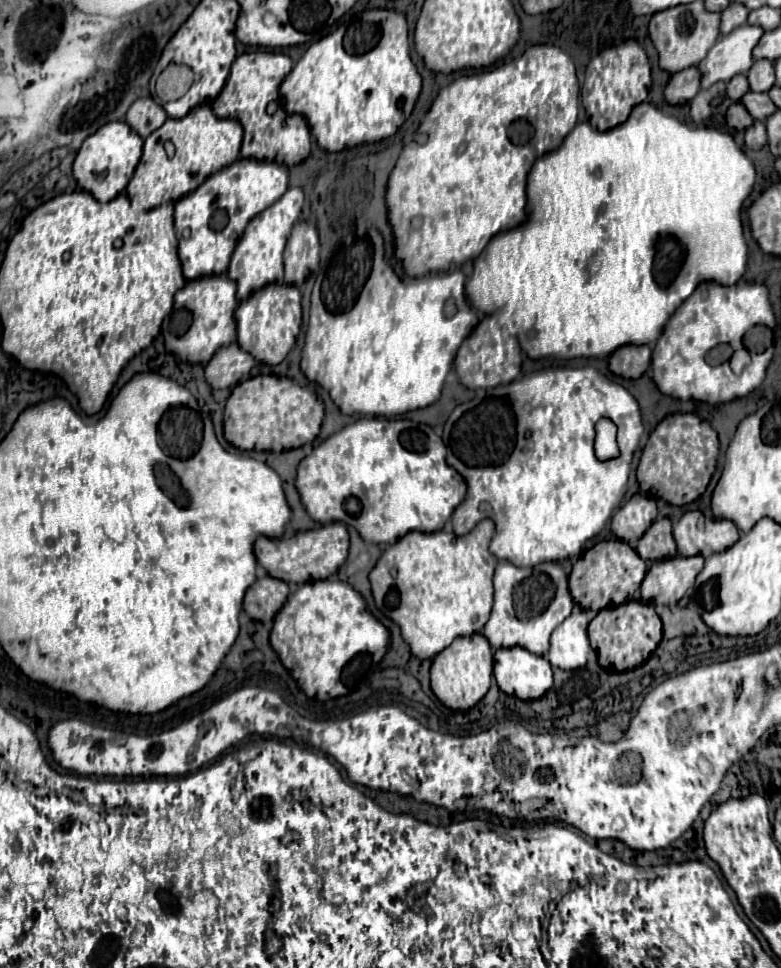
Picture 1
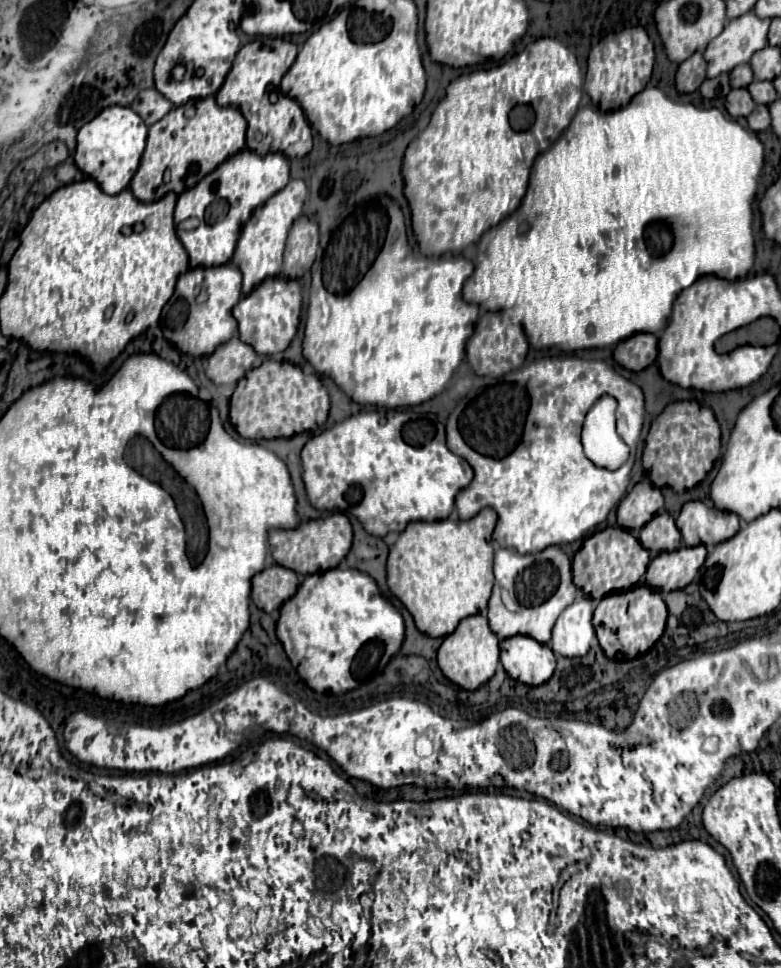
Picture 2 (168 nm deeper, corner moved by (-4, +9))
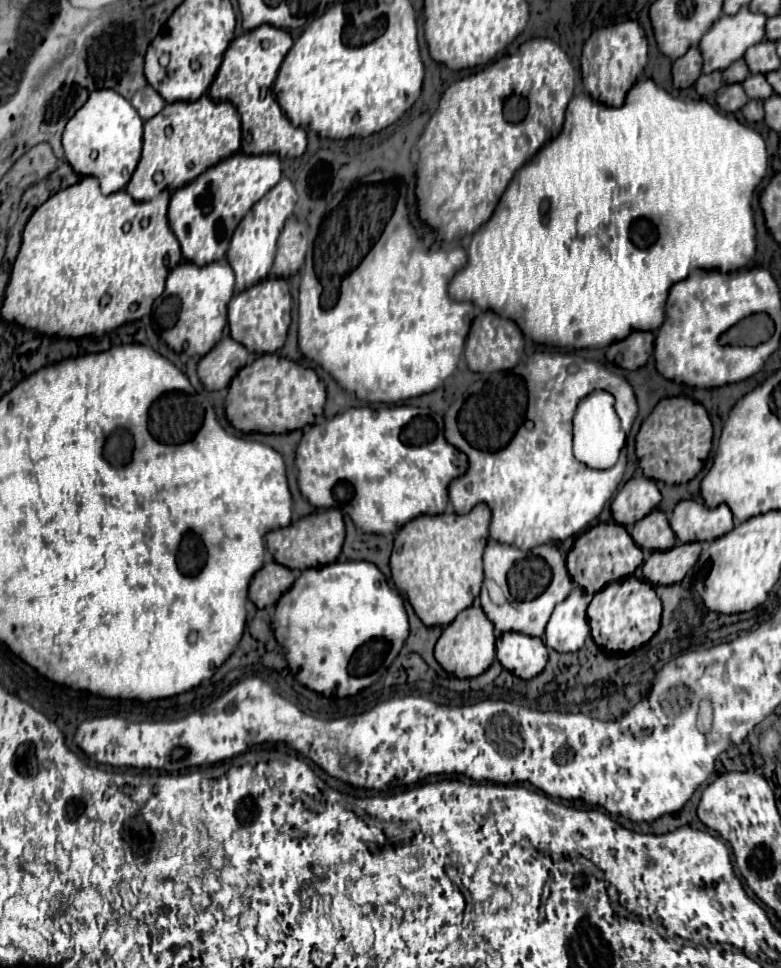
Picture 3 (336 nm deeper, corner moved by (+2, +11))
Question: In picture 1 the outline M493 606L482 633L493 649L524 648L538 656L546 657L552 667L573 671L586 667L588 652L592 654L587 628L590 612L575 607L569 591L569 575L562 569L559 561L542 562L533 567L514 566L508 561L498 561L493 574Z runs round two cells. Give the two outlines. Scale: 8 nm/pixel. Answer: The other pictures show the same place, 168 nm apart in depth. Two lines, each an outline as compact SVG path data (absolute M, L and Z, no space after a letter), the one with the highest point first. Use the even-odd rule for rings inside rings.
M498 561L493 574L493 606L482 633L493 649L524 648L538 656L549 653L550 635L575 608L569 591L569 575L559 561L542 562L533 567L514 566Z
M575 607L570 616L555 628L546 655L552 667L573 671L590 662L588 652L592 654L592 649L587 634L590 618L590 612Z

